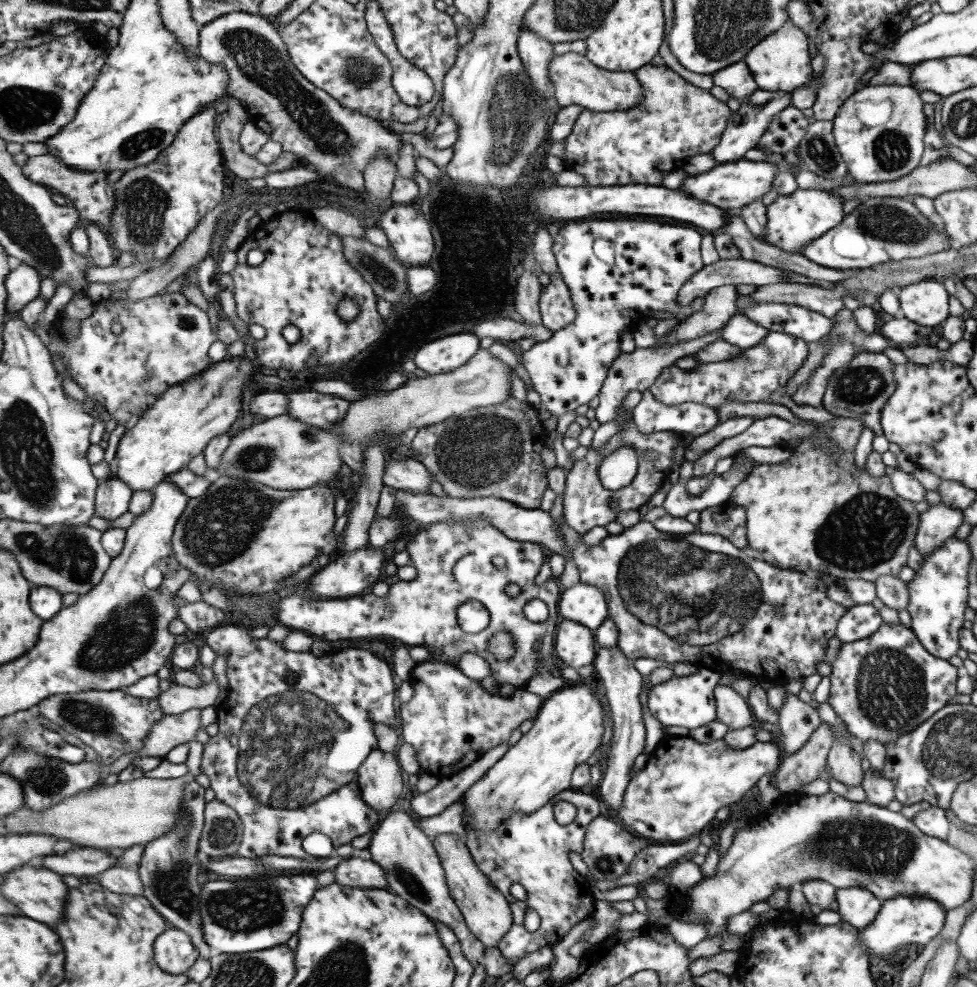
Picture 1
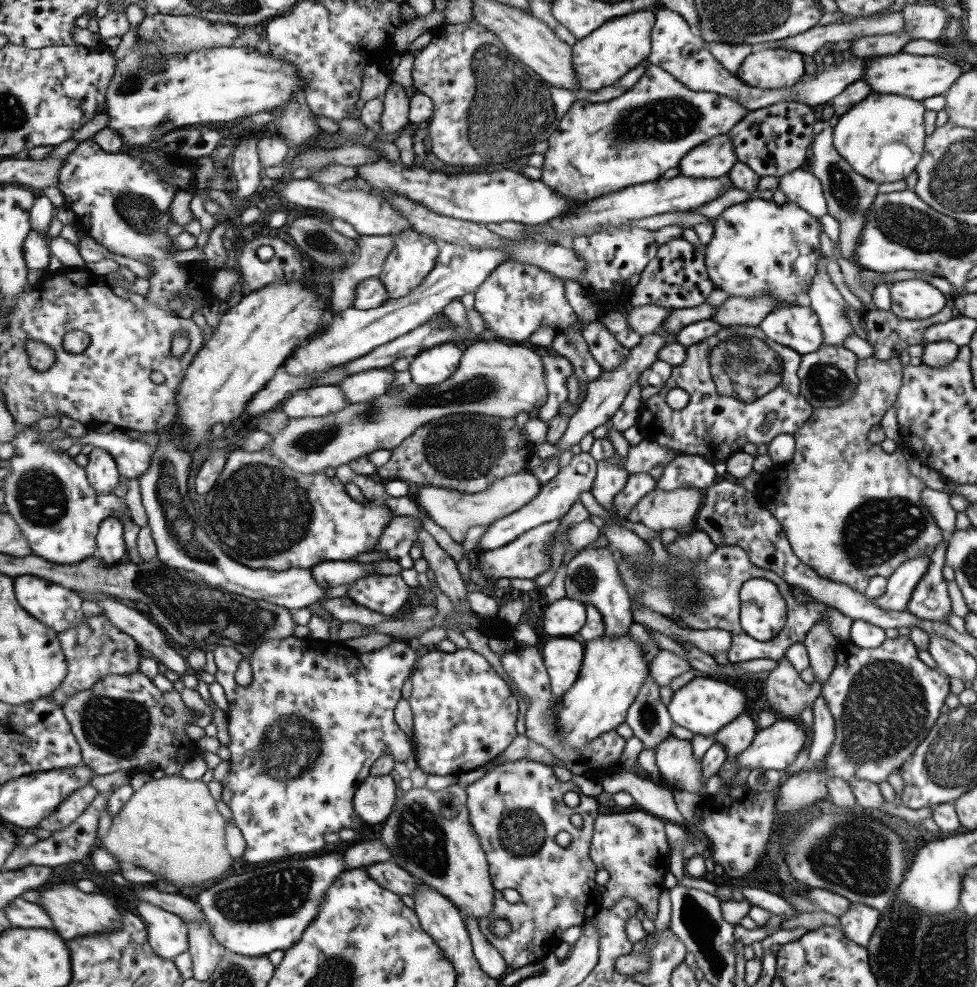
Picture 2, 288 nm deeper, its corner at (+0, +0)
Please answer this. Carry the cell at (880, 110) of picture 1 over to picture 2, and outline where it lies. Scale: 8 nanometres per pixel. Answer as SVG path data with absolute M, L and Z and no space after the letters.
M871 92L837 120L833 128L833 146L853 172L875 184L905 180L911 172L915 172L915 166L925 152L923 112L925 106L919 100Z

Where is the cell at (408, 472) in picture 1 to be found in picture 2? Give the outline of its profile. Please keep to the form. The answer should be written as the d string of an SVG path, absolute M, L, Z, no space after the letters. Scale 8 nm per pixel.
M523 470L517 476L507 476L505 480L497 480L487 492L479 492L479 494L467 494L467 492L455 492L455 490L447 490L447 488L435 488L435 486L427 486L421 488L419 492L419 508L423 512L429 514L429 518L439 524L457 544L463 544L463 540L467 540L467 530L473 526L493 526L497 520L507 518L515 512L519 512L521 508L525 508L527 504L531 504L535 498L539 498L543 490L543 482L537 478L537 474L531 474L527 470Z

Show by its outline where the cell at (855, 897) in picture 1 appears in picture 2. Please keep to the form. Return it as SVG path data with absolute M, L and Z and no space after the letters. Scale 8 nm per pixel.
M849 904L847 912L839 916L839 926L847 940L865 948L869 944L877 918L879 918L879 912L873 908L867 908L861 904Z

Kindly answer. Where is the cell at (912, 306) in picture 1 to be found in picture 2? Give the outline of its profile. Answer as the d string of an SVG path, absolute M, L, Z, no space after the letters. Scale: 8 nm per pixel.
M905 280L889 286L891 314L901 320L927 320L945 308L943 292L925 280Z

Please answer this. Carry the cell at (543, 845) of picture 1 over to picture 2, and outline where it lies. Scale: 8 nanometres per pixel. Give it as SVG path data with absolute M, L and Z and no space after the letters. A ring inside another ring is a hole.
M515 760L489 770L481 780L467 788L469 812L475 832L483 840L483 848L491 862L491 878L495 882L495 912L479 926L483 934L503 952L505 962L515 970L533 962L551 958L555 946L561 942L561 934L569 926L581 926L585 918L597 916L601 906L587 906L595 898L595 866L589 856L593 842L593 822L599 816L595 790L583 794L575 782L559 782L547 764L531 760ZM575 792L579 804L567 808L563 796ZM579 814L583 828L573 828L569 818ZM559 832L567 832L571 842L561 848L555 842ZM515 888L523 902L509 904L505 890ZM499 918L511 920L513 932L499 936L491 930L491 924Z

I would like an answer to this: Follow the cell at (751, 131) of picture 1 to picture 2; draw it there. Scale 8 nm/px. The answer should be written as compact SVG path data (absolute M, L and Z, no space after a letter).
M723 134L699 144L697 148L691 148L691 152L687 152L683 160L679 160L677 168L679 168L679 176L719 178L729 174L735 162L739 160L733 152L731 138Z

